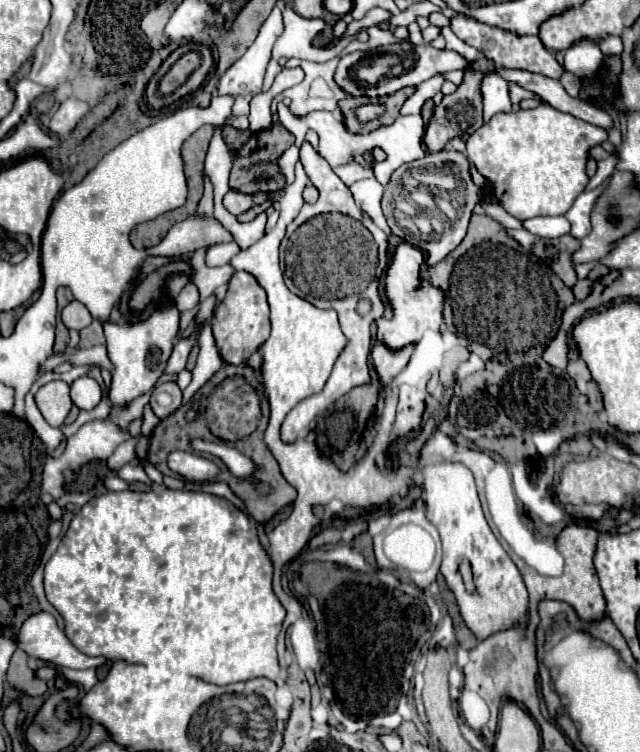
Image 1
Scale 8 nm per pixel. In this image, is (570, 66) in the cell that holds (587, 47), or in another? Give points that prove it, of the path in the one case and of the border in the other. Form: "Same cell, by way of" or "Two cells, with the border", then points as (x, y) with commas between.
Same cell, by way of (576, 55)

